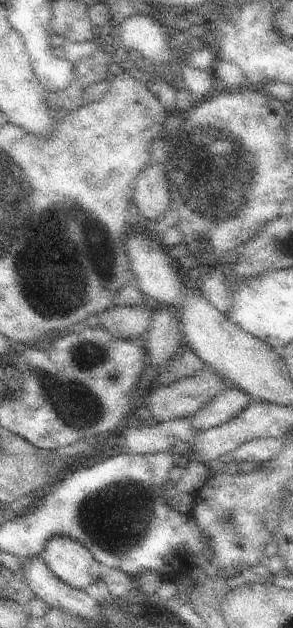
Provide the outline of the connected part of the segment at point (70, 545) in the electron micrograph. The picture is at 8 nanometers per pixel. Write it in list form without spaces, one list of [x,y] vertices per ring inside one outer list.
[[[51,536],[42,557],[53,574],[73,588],[84,591],[102,580],[103,566],[83,544],[69,536]]]

